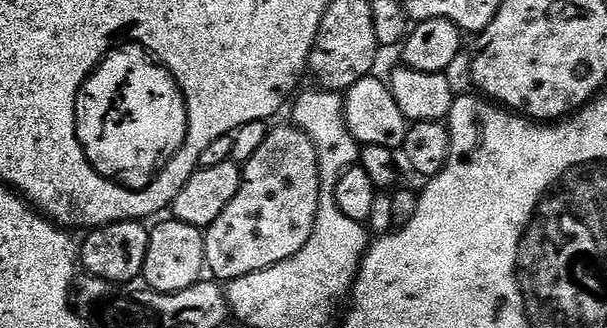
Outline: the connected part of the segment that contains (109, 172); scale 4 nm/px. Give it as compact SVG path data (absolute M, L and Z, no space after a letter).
M139 45L114 48L85 80L76 107L77 136L89 164L105 179L134 189L145 187L182 147L187 133L186 101L178 83L165 67L155 64Z

